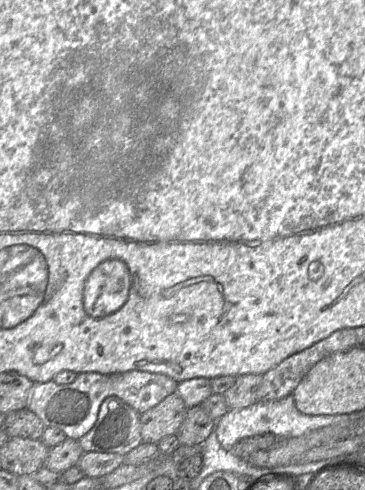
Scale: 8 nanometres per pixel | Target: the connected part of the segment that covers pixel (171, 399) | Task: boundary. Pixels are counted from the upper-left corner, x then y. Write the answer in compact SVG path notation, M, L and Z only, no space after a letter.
M172 393L160 403L140 414L143 442L158 443L163 437L174 435L182 425L188 406L177 394Z

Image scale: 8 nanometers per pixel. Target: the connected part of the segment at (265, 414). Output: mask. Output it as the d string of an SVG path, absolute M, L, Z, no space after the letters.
M289 395L280 400L255 402L243 409L229 410L216 421L215 433L226 450L232 450L233 446L242 438L254 437L264 432L271 432L280 438L291 438L304 435L310 431L330 426L333 421L345 420L347 415L307 415L301 413L295 406L294 398Z

